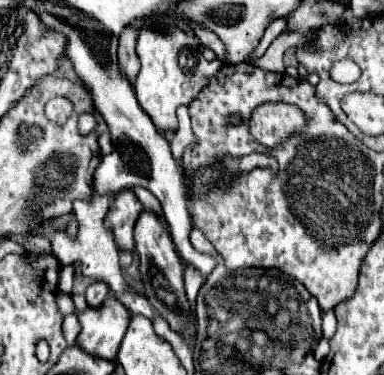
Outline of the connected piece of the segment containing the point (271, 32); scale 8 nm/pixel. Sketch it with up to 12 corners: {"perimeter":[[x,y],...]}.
{"perimeter":[[286,18],[272,20],[264,30],[253,56],[260,57],[266,48],[286,32]]}

